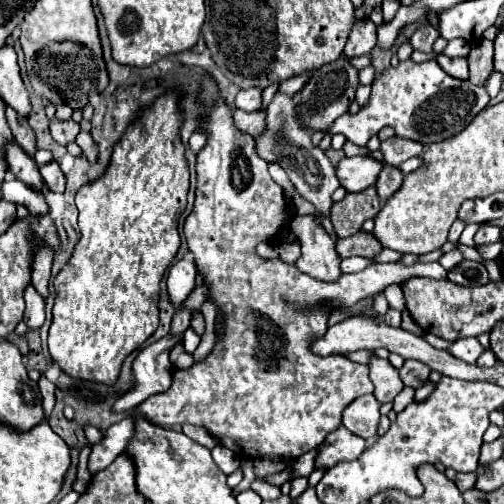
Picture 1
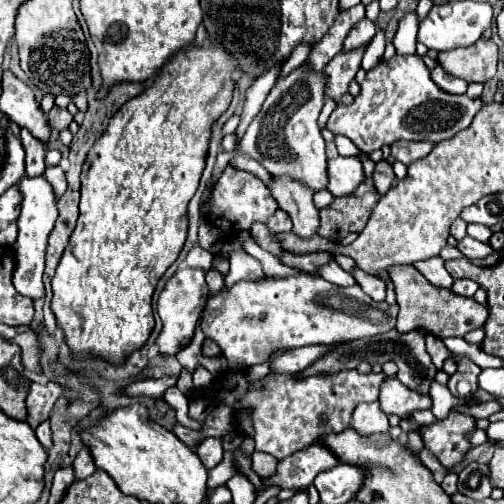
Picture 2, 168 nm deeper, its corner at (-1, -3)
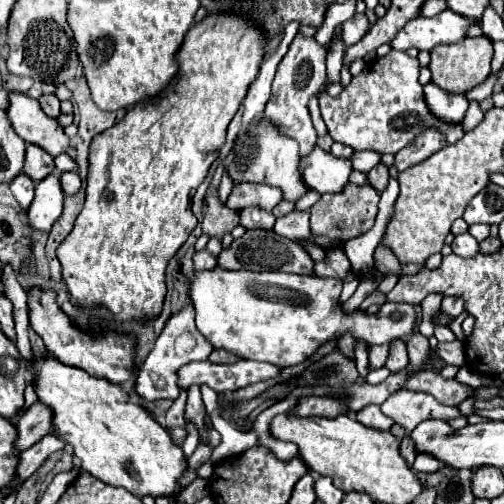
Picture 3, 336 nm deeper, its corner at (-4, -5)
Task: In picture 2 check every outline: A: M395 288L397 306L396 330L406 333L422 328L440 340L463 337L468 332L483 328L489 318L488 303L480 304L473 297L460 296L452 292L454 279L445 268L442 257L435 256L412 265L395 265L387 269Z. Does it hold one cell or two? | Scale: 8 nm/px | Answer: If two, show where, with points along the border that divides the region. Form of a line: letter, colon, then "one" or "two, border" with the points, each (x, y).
A: two, border (411, 265), (434, 285), (450, 288)

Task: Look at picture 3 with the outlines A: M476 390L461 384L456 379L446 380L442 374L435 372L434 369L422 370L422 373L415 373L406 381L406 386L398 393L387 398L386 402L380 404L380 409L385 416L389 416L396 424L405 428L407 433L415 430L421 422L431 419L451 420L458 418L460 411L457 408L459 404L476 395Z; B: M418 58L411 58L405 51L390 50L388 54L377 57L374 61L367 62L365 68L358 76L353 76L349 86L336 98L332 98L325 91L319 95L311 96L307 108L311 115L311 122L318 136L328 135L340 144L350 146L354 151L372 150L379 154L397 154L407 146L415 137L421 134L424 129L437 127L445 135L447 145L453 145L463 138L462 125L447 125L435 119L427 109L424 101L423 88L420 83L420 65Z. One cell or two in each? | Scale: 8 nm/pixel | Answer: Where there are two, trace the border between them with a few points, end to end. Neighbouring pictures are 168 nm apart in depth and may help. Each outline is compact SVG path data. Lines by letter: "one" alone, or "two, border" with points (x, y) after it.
A: two, border (403, 387), (417, 391), (426, 391), (436, 401), (456, 407)
B: two, border (318, 95), (318, 109), (328, 134)

